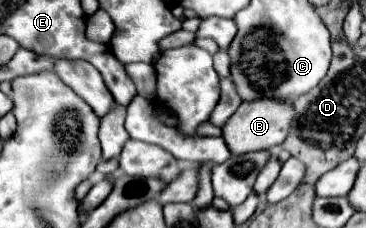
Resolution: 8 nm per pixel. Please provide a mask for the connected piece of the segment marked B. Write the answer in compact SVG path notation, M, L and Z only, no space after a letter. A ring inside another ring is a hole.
M263 98L257 102L243 102L223 126L223 138L235 156L257 152L257 150L271 150L273 146L279 146L281 142L285 142L291 122L293 122L293 102L291 100L277 102L277 98Z

